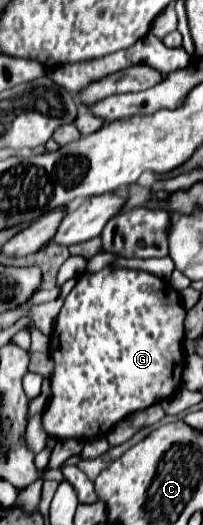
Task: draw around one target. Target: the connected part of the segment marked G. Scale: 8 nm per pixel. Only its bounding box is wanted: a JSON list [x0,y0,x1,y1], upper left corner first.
[43,266,185,440]

